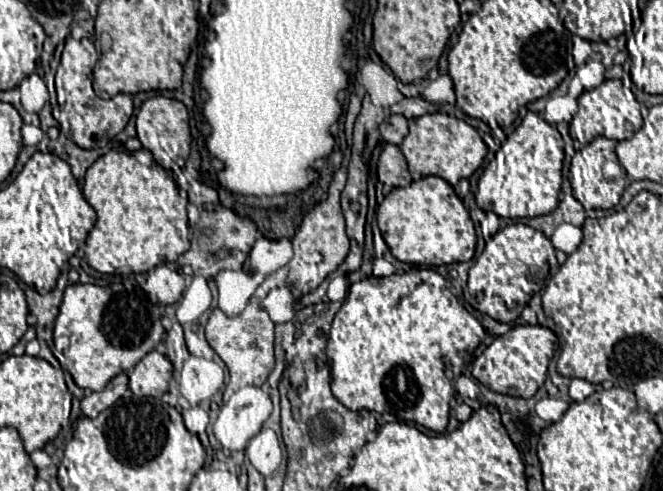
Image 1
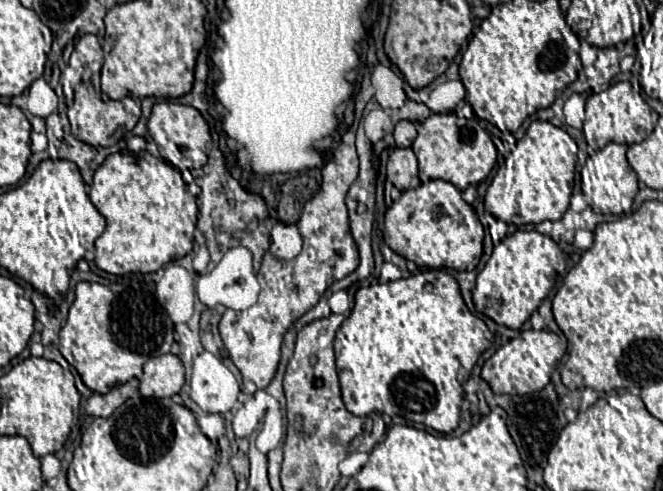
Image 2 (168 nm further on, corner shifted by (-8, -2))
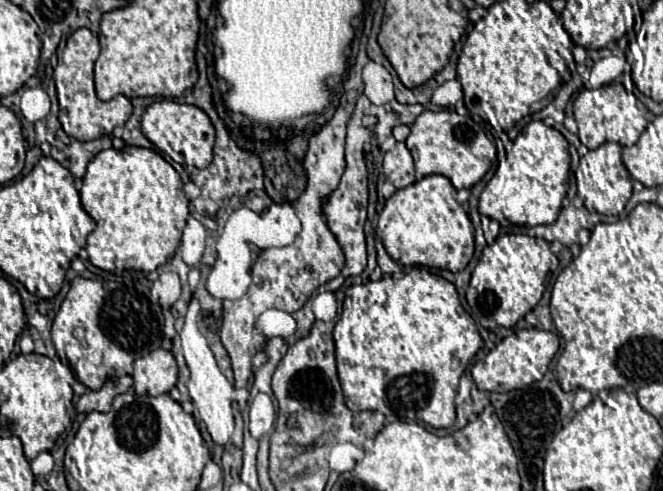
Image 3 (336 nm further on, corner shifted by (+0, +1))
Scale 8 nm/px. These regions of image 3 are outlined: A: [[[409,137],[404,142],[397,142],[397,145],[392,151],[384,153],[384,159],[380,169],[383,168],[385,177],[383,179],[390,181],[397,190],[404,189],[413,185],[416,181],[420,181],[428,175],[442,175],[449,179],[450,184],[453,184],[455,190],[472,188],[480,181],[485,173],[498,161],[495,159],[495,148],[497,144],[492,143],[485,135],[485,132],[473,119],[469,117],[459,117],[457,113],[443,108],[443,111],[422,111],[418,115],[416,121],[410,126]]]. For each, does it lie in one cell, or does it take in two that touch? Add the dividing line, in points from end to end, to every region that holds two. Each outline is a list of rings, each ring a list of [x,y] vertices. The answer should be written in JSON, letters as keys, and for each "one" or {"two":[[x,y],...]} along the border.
{"A":{"two":[[403,142],[406,144],[412,157],[416,180]]}}

